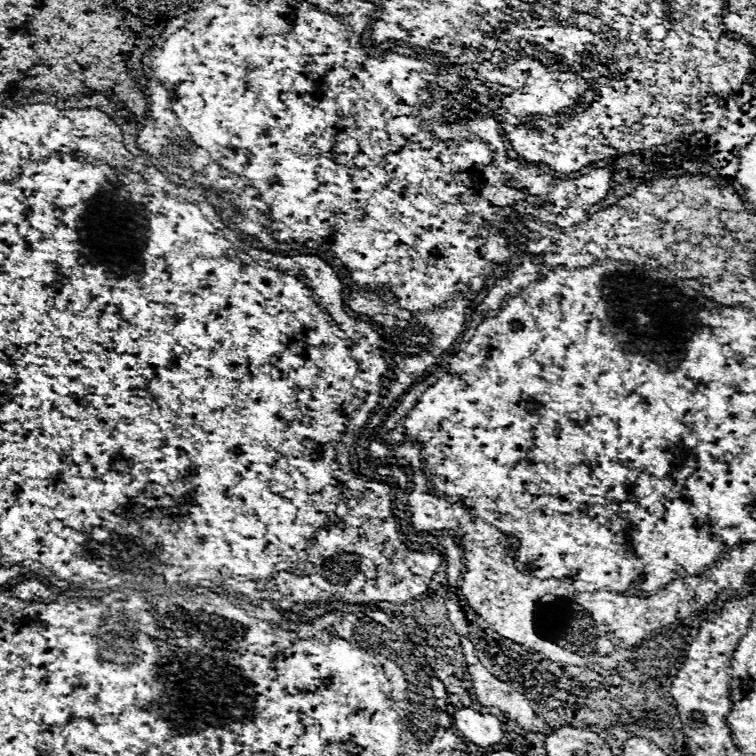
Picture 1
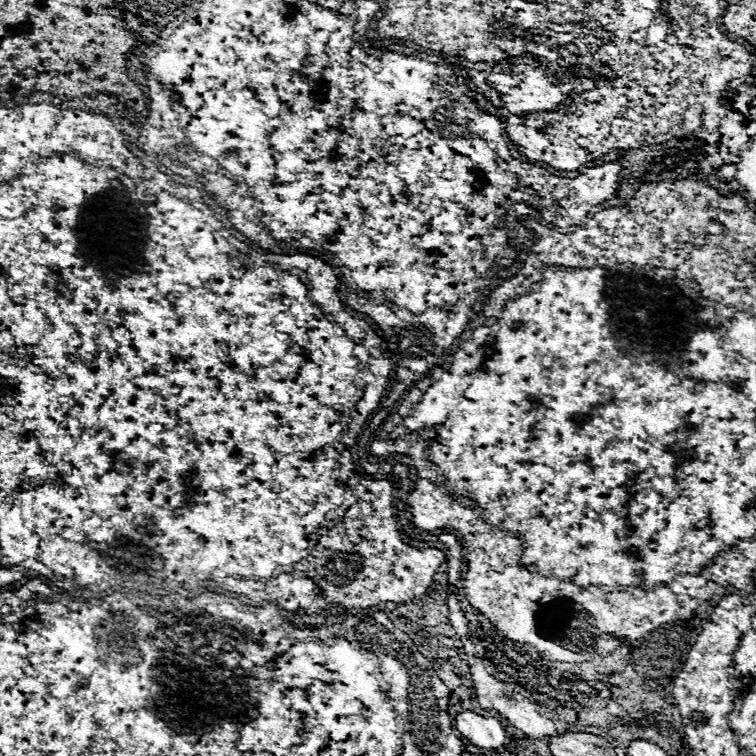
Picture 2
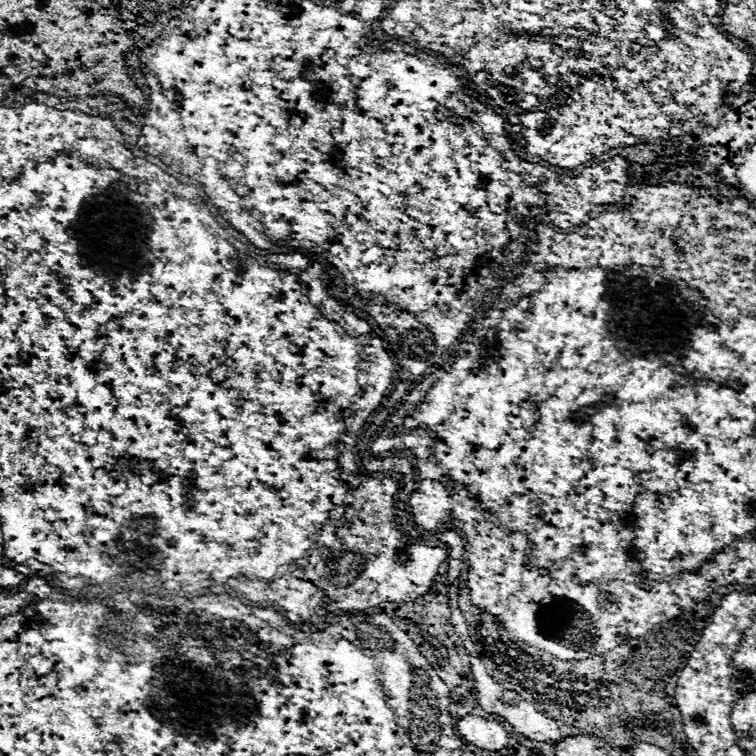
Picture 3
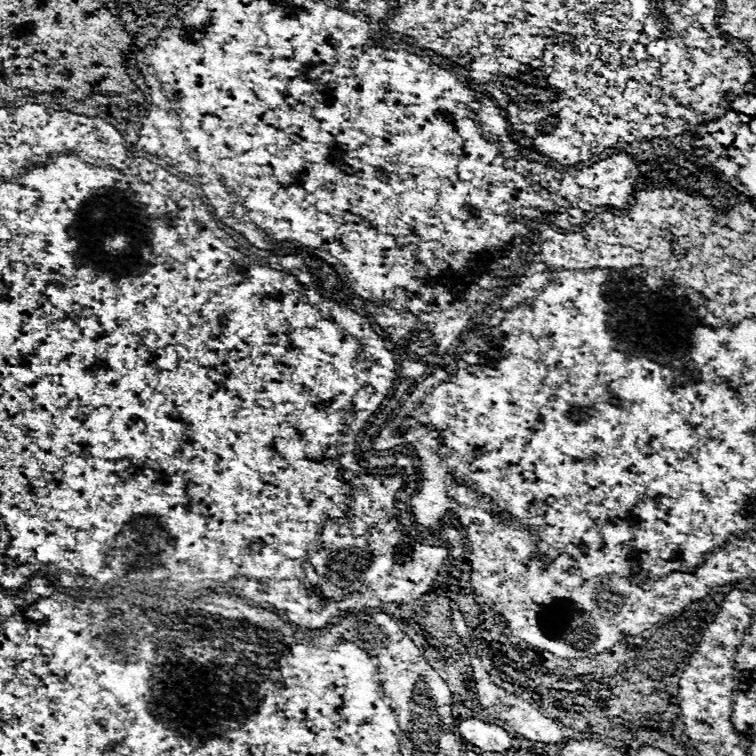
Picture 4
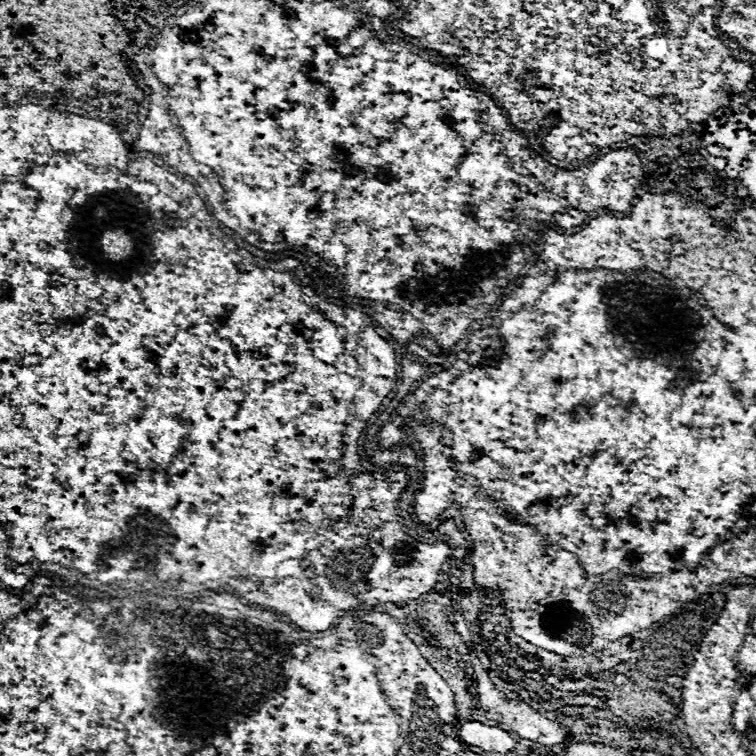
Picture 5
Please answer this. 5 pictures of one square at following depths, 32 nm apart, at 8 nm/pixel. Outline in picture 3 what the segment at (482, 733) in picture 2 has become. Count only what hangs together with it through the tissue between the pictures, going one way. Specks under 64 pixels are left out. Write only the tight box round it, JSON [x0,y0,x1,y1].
[456,714,508,752]

